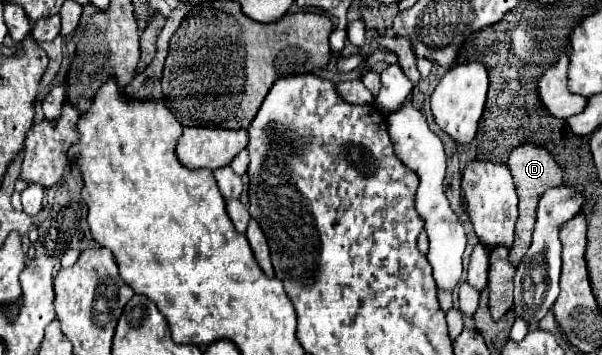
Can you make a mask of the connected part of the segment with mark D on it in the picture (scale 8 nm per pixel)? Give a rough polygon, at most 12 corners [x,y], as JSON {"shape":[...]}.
{"shape":[[521,144],[507,166],[519,196],[509,262],[531,244],[537,202],[561,184],[561,166],[547,148]]}

